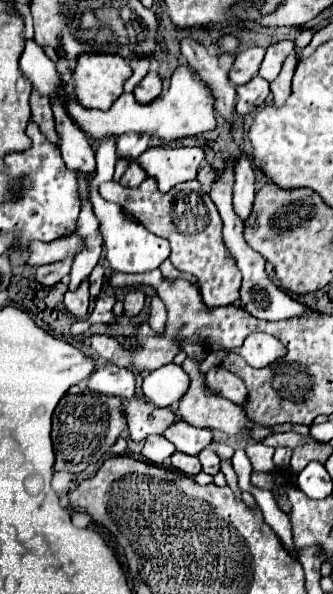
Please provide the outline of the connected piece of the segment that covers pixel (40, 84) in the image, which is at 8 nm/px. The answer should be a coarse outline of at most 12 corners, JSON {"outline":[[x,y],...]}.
{"outline":[[34,39],[24,43],[20,71],[46,97],[62,87],[54,61]]}

